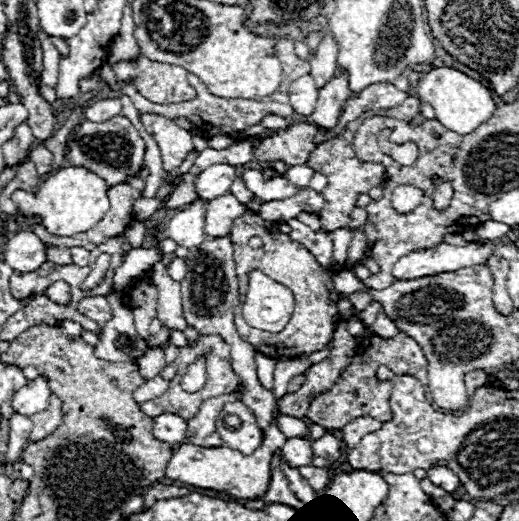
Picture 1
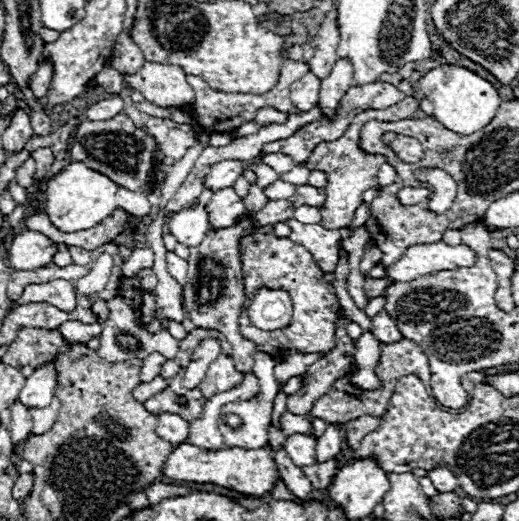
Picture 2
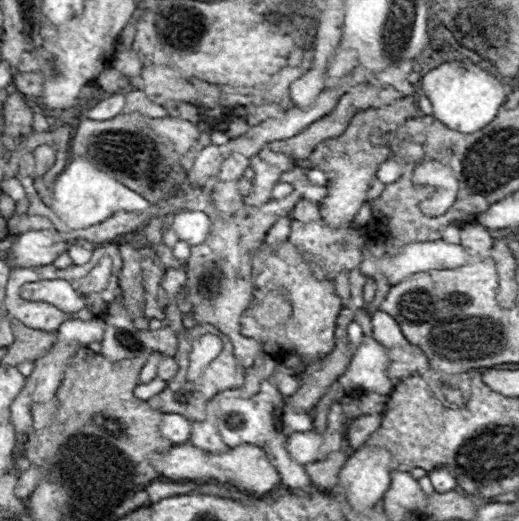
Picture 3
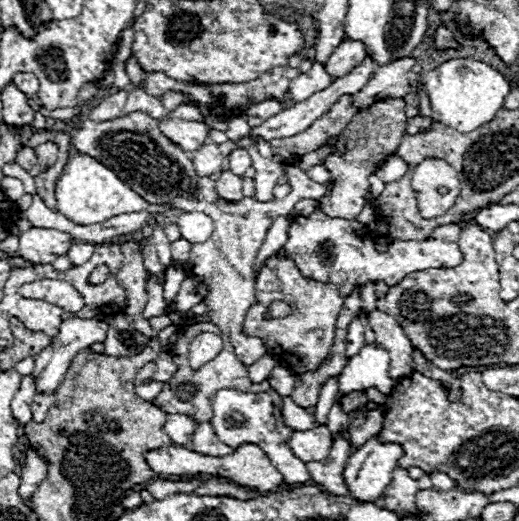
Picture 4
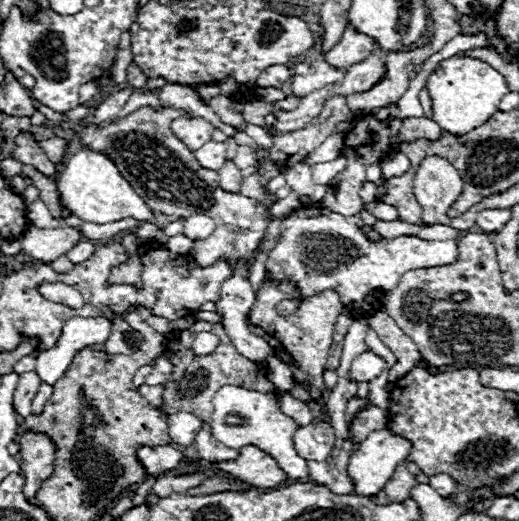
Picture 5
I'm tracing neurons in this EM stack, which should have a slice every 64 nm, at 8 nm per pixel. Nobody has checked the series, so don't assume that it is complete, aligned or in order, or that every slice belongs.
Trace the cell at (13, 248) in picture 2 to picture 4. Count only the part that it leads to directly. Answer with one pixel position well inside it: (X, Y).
(40, 246)

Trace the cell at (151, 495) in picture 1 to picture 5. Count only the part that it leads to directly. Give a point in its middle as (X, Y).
(166, 486)

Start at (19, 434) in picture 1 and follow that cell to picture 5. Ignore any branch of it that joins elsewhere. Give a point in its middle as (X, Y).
(29, 384)

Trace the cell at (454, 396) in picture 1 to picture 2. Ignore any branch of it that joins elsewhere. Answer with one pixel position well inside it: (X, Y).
(453, 316)

